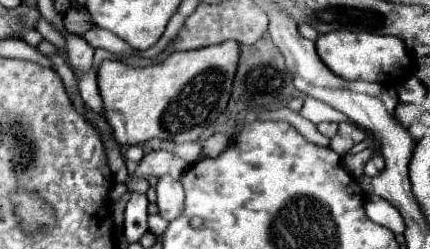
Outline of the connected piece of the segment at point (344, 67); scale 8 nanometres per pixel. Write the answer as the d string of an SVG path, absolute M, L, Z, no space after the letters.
M330 31L316 39L316 51L326 67L342 77L344 81L378 81L380 75L398 75L402 69L408 69L410 57L402 39L394 35L376 35L376 33L358 33L358 31Z

